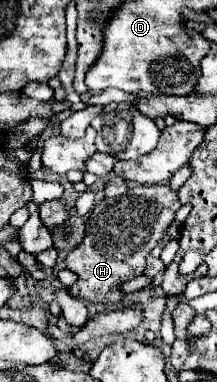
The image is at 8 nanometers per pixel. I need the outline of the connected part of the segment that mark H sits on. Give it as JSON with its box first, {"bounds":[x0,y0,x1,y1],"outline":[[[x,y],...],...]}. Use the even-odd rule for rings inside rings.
{"bounds":[65,183,179,303],"outline":[[[167,183],[137,185],[121,197],[103,199],[95,205],[87,219],[83,241],[65,259],[65,267],[79,277],[71,287],[71,293],[95,303],[119,303],[123,295],[121,283],[143,273],[147,257],[165,237],[179,207],[177,191]]]}

